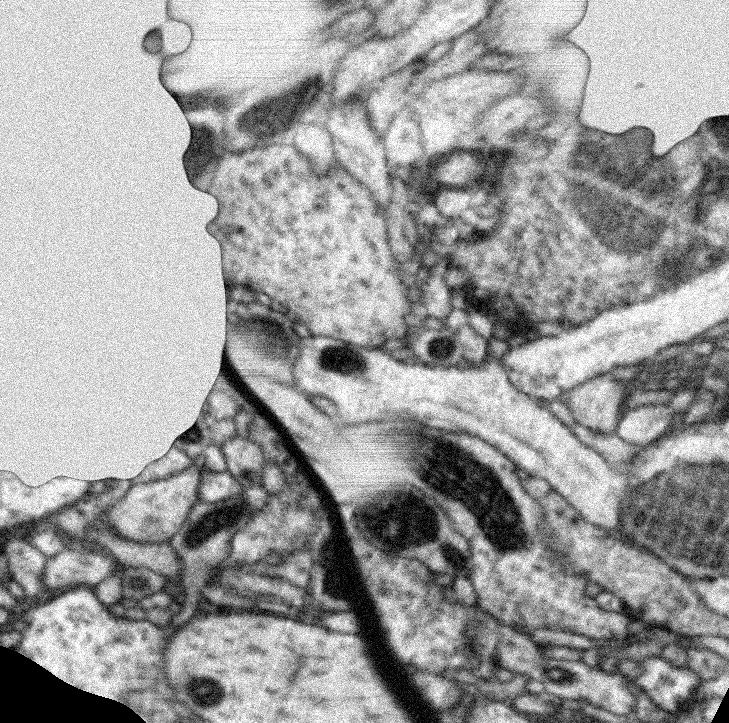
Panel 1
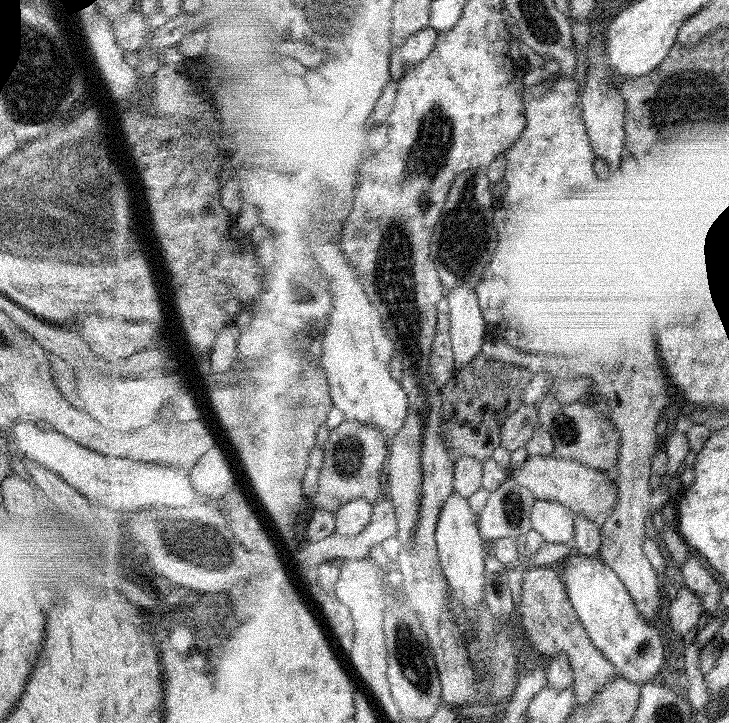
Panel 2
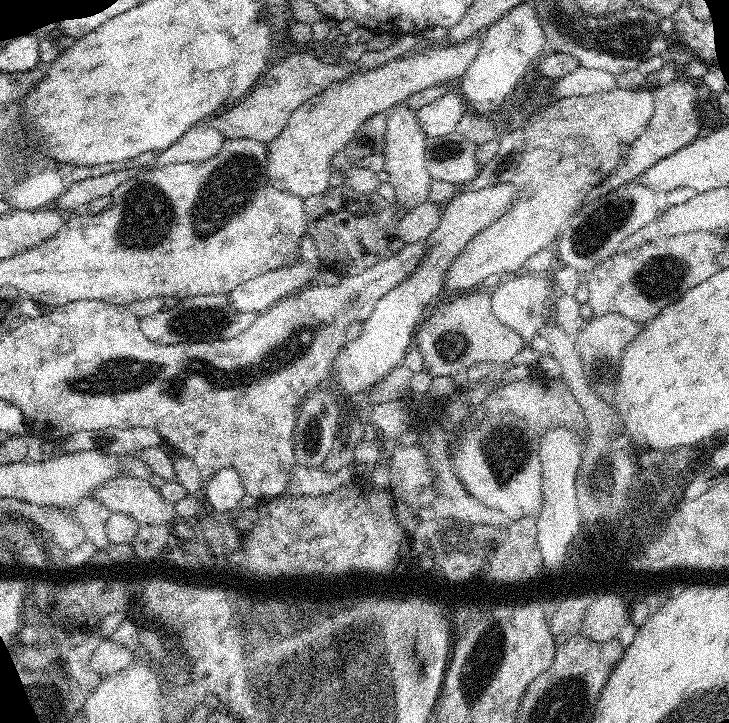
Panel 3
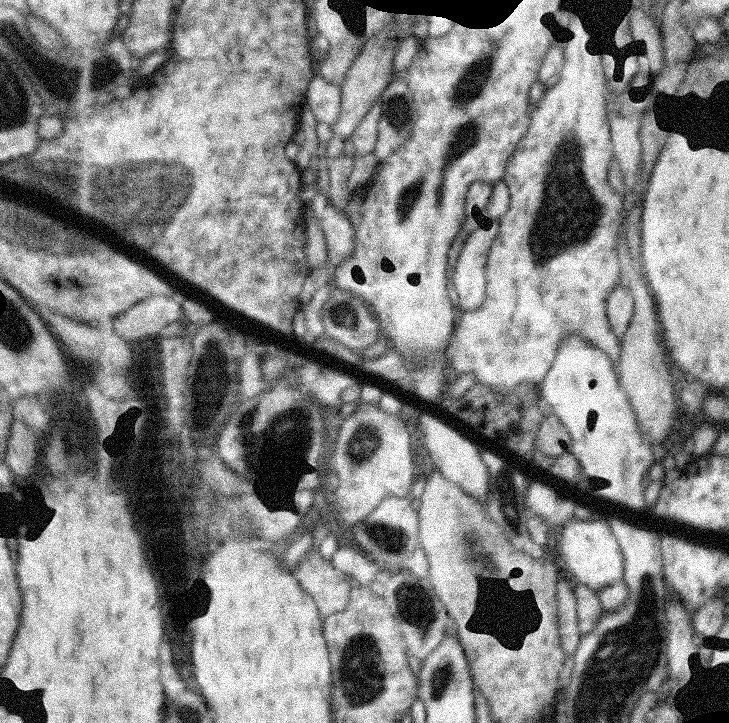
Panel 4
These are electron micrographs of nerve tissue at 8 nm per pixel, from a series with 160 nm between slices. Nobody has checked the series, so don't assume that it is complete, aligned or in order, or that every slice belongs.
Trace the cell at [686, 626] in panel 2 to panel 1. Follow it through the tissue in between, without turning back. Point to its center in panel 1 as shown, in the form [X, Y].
[25, 563]

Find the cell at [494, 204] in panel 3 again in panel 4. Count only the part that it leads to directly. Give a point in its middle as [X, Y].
[449, 449]

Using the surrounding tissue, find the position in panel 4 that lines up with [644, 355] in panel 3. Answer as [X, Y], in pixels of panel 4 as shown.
[290, 621]

